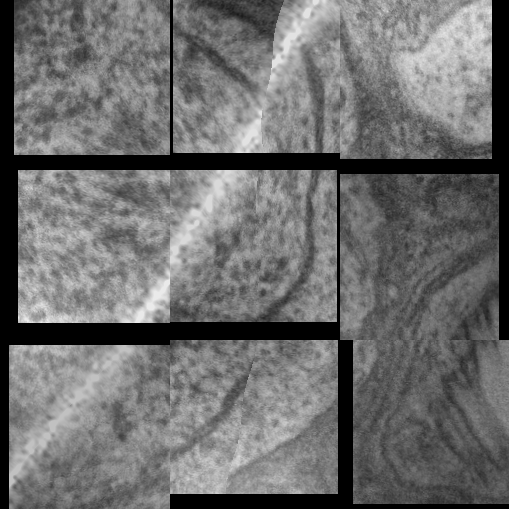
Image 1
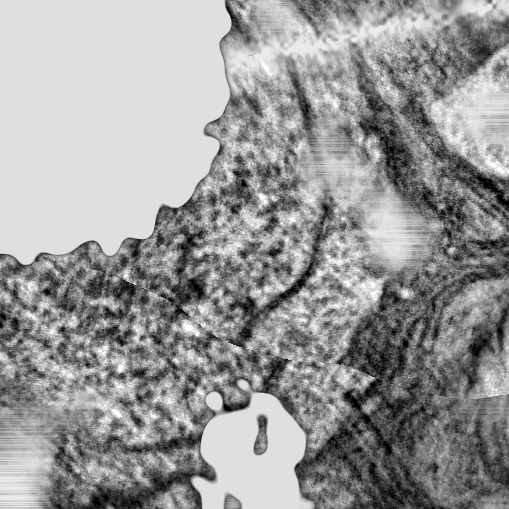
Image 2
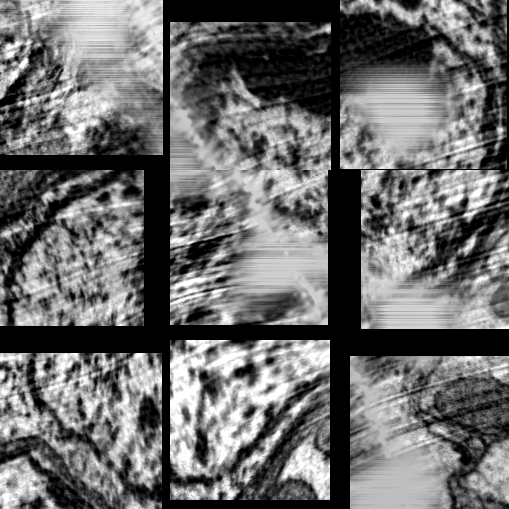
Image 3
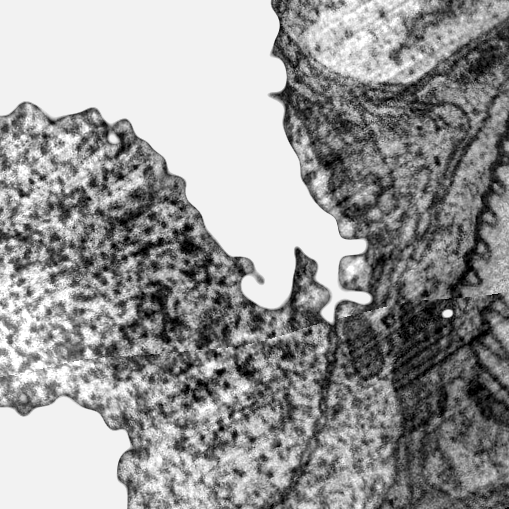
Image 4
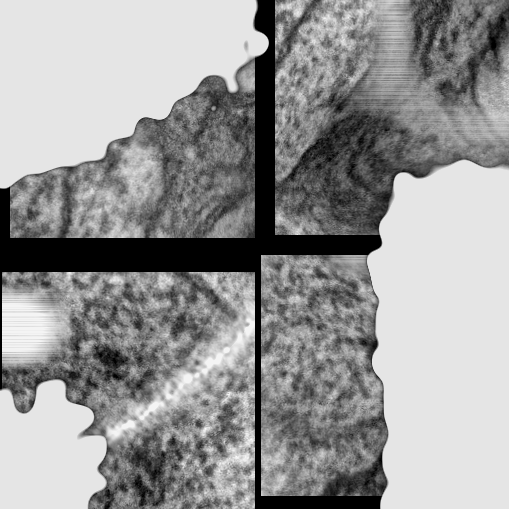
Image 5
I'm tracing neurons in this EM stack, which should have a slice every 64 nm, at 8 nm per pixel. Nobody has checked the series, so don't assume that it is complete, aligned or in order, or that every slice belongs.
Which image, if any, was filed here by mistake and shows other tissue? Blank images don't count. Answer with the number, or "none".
3

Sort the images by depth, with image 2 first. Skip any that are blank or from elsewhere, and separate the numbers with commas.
2, 5, 1, 4

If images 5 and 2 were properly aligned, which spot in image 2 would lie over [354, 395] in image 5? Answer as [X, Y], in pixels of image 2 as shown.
[127, 422]

